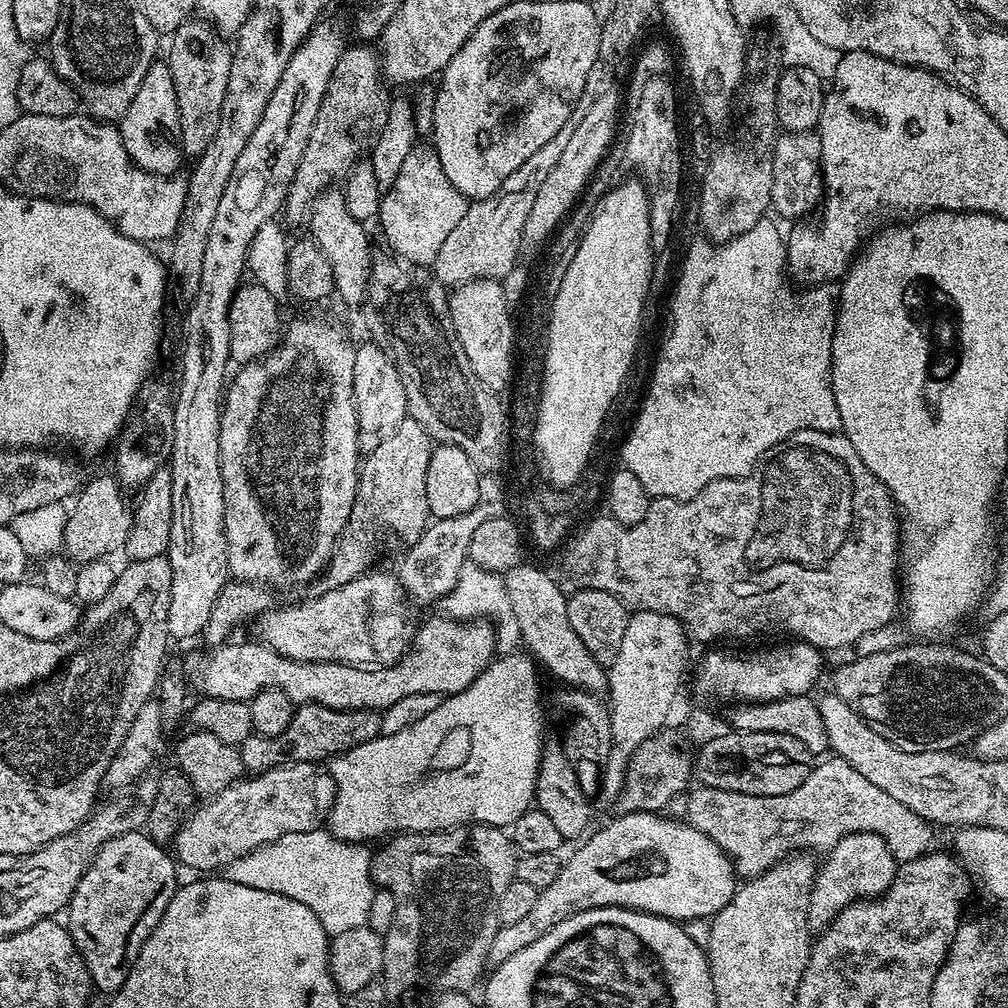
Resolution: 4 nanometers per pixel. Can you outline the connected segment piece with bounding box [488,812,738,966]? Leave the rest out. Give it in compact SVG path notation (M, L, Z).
M625 812L615 817L617 820L609 822L605 828L600 828L596 833L593 831L591 835L583 841L584 845L573 854L569 860L565 859L561 863L558 870L558 878L554 878L554 882L550 882L550 886L539 889L534 898L534 907L523 916L518 918L518 922L510 922L509 924L501 924L498 934L494 934L494 942L490 942L490 954L488 955L488 964L495 966L501 964L526 946L530 946L530 942L534 942L538 938L542 938L542 934L546 934L554 926L558 926L558 922L562 922L566 918L573 916L575 912L585 912L591 908L633 908L639 912L649 912L655 916L661 916L667 920L675 920L677 922L689 922L688 920L704 920L707 921L725 908L730 902L730 898L734 895L738 887L738 877L735 868L732 867L732 859L726 855L718 846L718 842L714 842L714 838L710 838L706 834L702 834L702 830L698 830L693 824L685 822L683 819L671 820L668 814L661 815L658 812Z

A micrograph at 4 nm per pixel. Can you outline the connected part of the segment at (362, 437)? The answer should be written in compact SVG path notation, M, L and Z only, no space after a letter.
M366 340L366 343L357 345L352 371L352 400L358 418L359 446L366 454L372 452L383 439L390 438L398 422L407 415L405 391L397 368L388 353L375 341Z

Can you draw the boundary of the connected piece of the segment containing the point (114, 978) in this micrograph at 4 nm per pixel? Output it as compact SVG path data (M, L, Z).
M143 831L127 832L116 838L110 838L98 850L98 854L88 864L72 900L66 909L66 927L72 935L81 958L86 962L86 970L92 979L92 987L97 993L117 992L126 982L126 974L132 968L132 959L146 942L146 938L158 926L172 895L176 893L178 864L171 855L164 853L161 845L152 841Z

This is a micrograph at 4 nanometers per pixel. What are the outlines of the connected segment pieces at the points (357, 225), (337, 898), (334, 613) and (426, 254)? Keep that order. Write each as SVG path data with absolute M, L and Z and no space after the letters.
M332 186L312 202L306 217L312 227L311 239L321 248L331 264L336 294L348 306L360 307L365 303L372 253L368 246L368 232L361 221L354 219L346 206L346 198L339 187Z
M318 827L302 834L286 834L231 860L226 866L226 876L242 886L286 894L286 898L310 906L314 918L322 922L329 937L334 937L345 930L363 928L368 923L370 901L374 899L376 888L372 883L373 853L364 848L367 847L348 844Z
M368 570L363 576L354 578L354 582L346 582L346 586L338 586L313 597L313 600L308 600L305 604L292 604L289 608L274 606L263 612L258 618L259 639L278 654L294 658L298 662L338 662L361 666L392 664L411 648L414 623L412 624L412 612L408 609L410 600L391 571Z
M416 144L408 152L391 189L381 197L378 221L395 255L415 264L431 265L447 235L466 214L469 200L445 174L433 147Z

